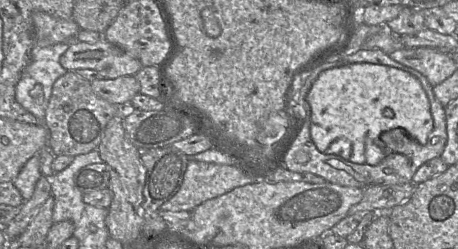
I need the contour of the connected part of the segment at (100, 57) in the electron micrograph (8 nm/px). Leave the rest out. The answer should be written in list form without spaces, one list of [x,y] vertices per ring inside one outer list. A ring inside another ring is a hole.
[[[105,39],[97,43],[74,41],[60,57],[61,66],[67,71],[91,69],[101,72],[106,79],[135,76],[142,63]]]

